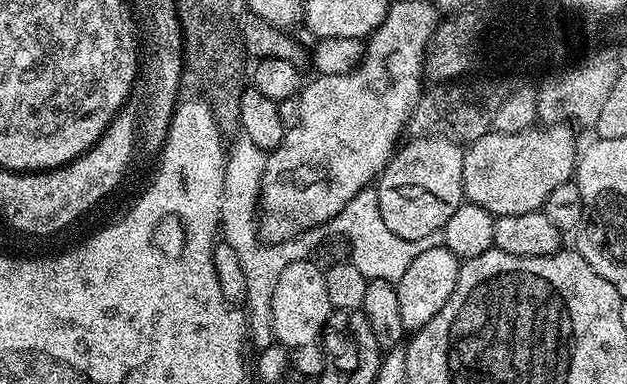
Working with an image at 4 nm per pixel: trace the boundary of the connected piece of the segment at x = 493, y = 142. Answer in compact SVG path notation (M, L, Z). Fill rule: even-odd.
M566 123L538 128L514 134L491 131L469 143L464 152L462 180L462 196L469 204L484 207L495 217L536 213L560 183L575 176L580 156L580 145L574 142L575 130Z

